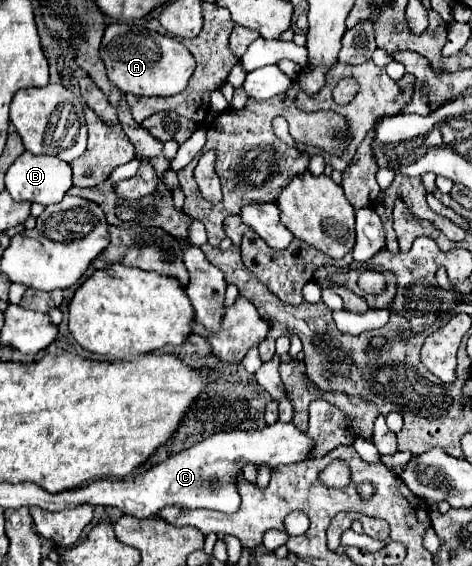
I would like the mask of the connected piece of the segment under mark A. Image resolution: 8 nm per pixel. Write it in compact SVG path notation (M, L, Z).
M115 22L105 28L103 42L101 42L101 60L107 68L109 82L115 84L123 94L131 92L137 96L175 96L185 90L187 80L191 78L191 74L195 70L195 58L179 40L175 40L171 36L163 36L159 32L153 32L145 26L125 24L125 22Z

